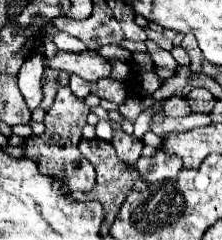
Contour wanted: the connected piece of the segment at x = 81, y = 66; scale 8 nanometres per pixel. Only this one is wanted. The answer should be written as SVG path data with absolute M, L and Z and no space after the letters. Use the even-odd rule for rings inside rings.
M57 51L55 57L45 57L43 63L49 69L67 71L69 75L79 75L81 79L89 83L109 77L111 73L111 65L103 57L99 57L95 51L83 51L83 53Z

